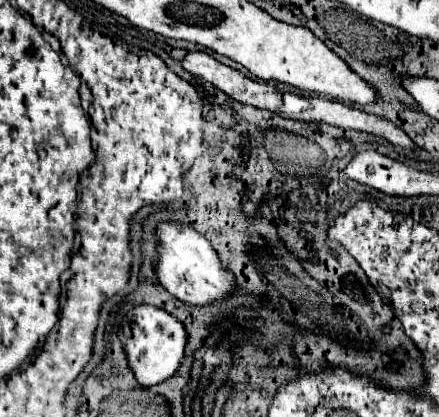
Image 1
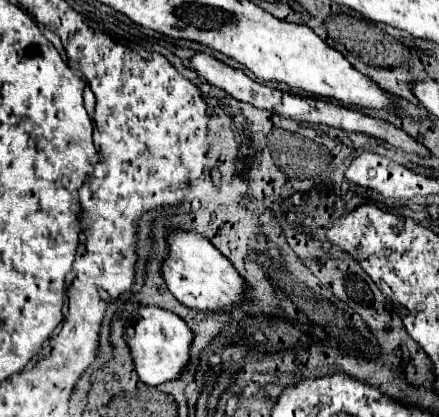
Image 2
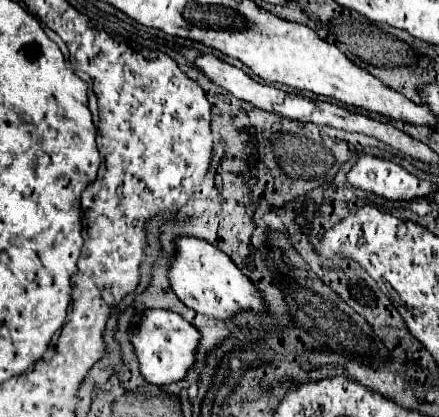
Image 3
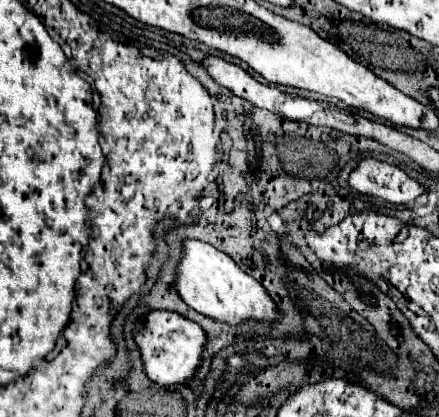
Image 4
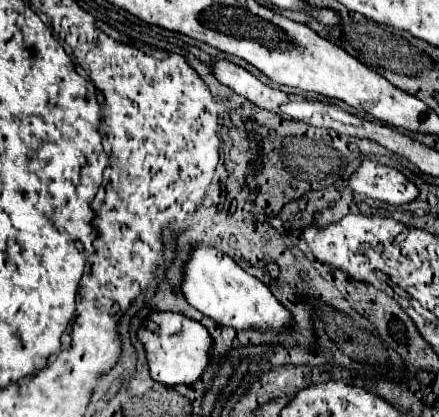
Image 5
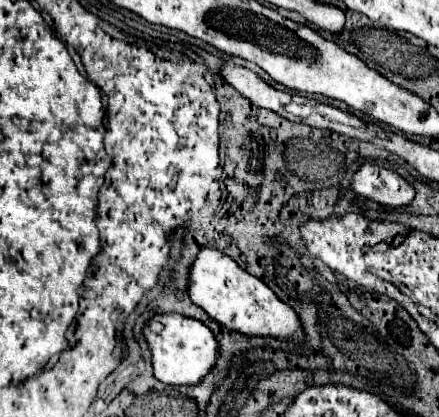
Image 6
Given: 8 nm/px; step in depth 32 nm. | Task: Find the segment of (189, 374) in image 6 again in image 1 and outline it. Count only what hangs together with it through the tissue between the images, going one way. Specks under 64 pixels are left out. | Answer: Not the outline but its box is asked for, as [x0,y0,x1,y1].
[120,304,188,386]

